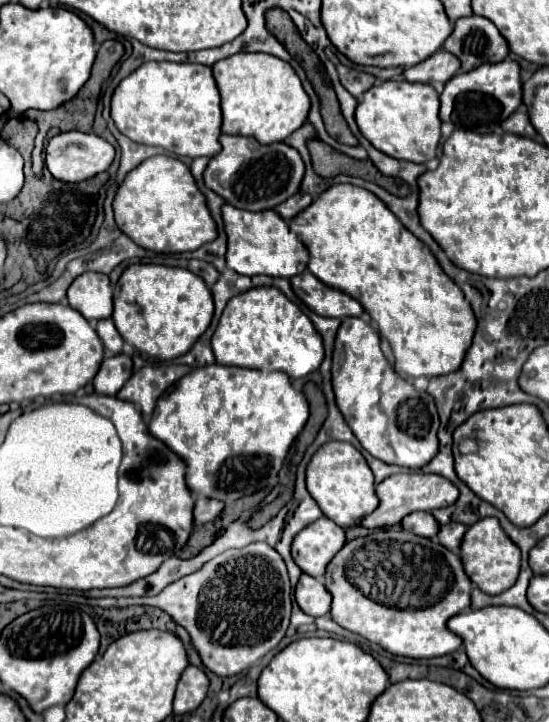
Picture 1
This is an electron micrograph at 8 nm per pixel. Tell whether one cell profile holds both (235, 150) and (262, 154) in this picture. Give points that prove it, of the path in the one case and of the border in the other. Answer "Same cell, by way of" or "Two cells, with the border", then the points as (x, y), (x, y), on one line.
Same cell, by way of (249, 155)

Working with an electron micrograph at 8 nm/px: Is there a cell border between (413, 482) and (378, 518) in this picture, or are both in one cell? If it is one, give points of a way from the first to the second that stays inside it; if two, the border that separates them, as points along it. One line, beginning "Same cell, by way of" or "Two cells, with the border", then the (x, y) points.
Same cell, by way of (396, 499)

